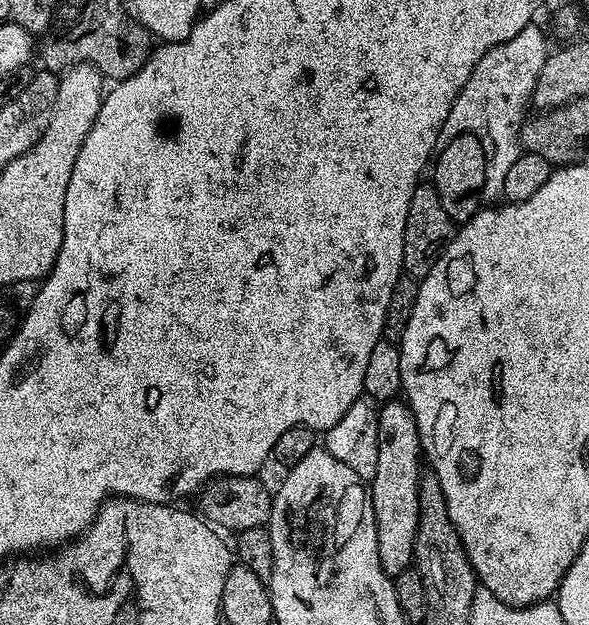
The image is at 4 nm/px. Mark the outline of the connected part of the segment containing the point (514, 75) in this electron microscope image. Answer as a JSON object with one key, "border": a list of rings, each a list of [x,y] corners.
{"border":[[[533,23],[522,27],[522,31],[518,31],[518,35],[514,35],[514,39],[506,39],[504,43],[498,43],[493,49],[486,51],[482,55],[482,59],[478,59],[470,79],[466,79],[462,91],[456,96],[456,102],[450,107],[450,115],[446,126],[447,132],[452,135],[473,133],[484,148],[484,154],[488,162],[486,163],[486,179],[484,180],[482,197],[488,203],[495,202],[492,200],[503,194],[506,171],[510,171],[514,159],[518,159],[522,152],[520,127],[526,120],[524,108],[529,108],[532,92],[538,83],[538,75],[542,71],[550,52],[548,41],[544,38],[544,33],[538,25]]]}

